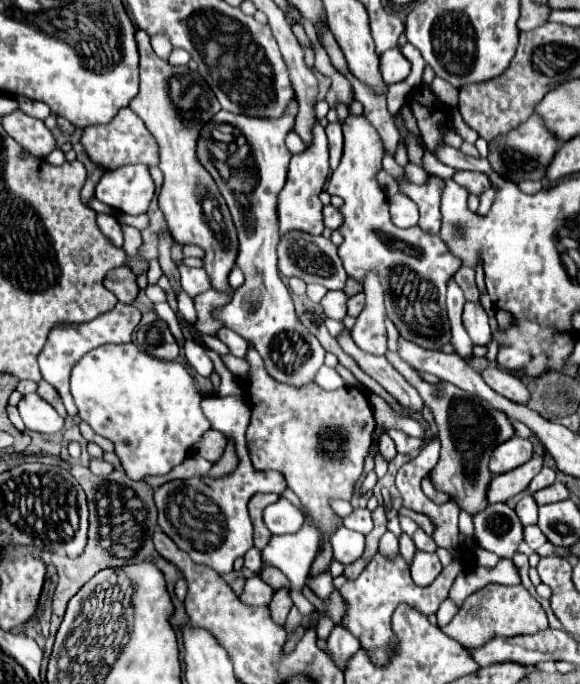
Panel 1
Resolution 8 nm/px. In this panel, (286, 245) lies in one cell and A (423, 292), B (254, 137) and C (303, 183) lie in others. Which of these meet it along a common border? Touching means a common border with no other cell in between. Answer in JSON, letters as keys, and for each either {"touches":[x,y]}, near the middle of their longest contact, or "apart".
{"A":{"touches":[342,262]},"B":{"touches":[277,257]},"C":{"touches":[301,230]}}

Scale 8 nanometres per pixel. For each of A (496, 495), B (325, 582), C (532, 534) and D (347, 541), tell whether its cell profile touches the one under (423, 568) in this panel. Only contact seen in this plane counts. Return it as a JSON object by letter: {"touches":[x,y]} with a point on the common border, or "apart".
{"A":"apart","B":"apart","C":"apart","D":"apart"}

